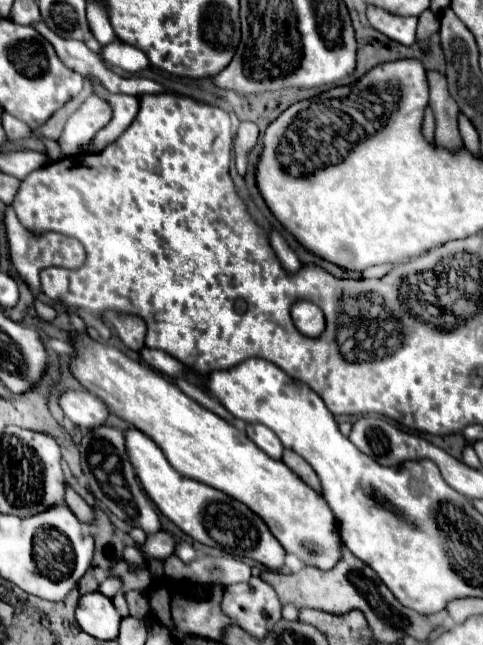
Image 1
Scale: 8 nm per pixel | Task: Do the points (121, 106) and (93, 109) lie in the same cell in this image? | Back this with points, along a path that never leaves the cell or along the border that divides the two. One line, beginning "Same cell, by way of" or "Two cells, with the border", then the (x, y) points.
Two cells, with the border (89, 143), (96, 135), (96, 132), (104, 128), (112, 119), (110, 105), (99, 99), (96, 95), (91, 94)

